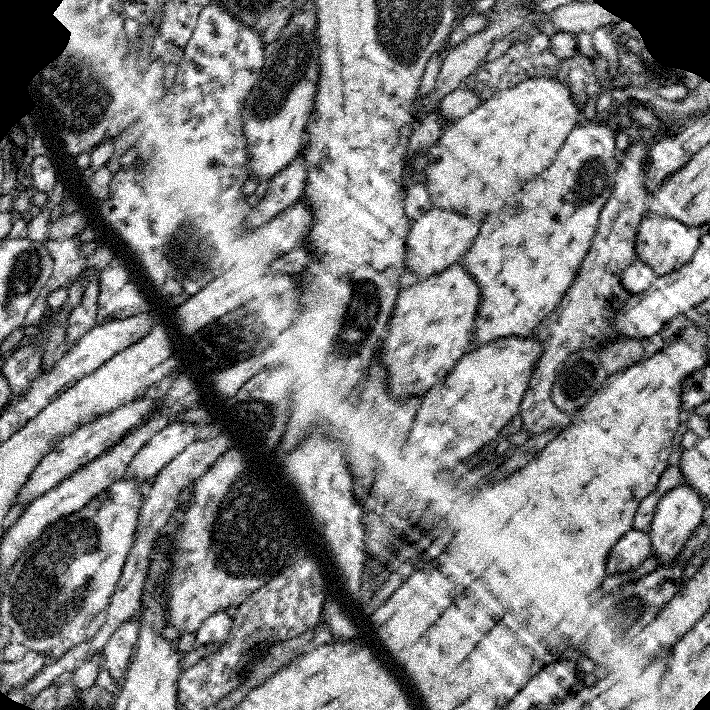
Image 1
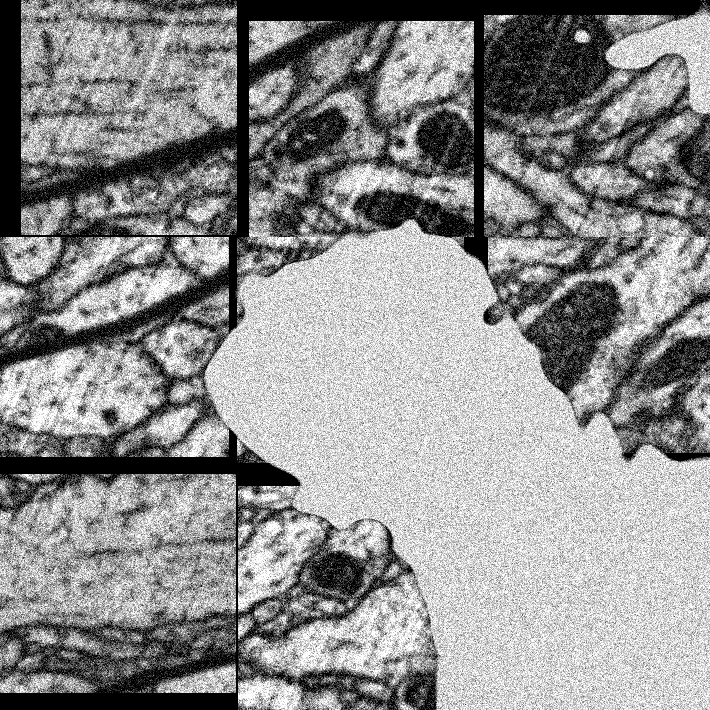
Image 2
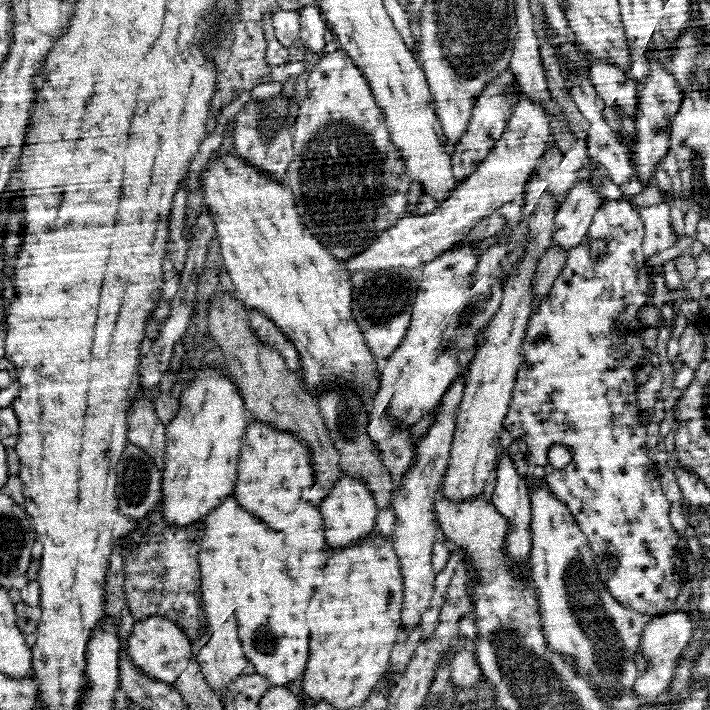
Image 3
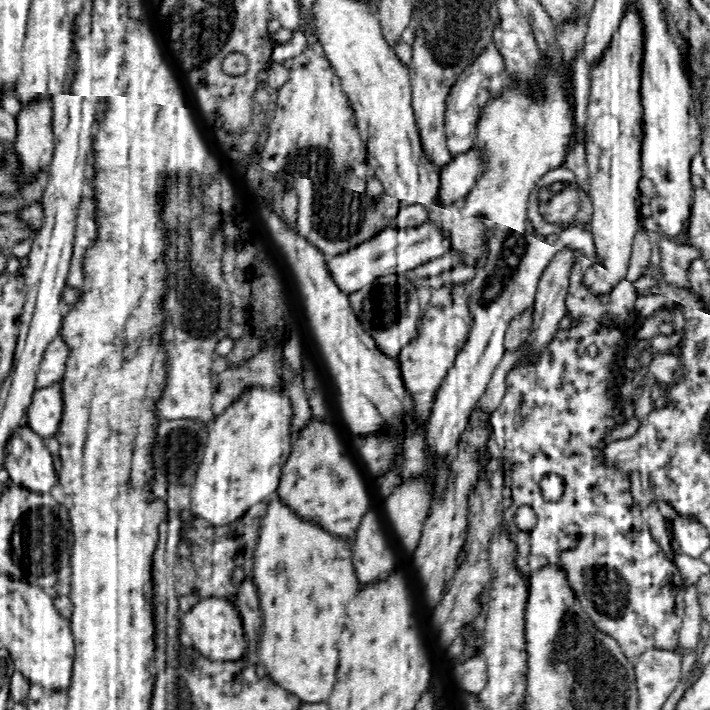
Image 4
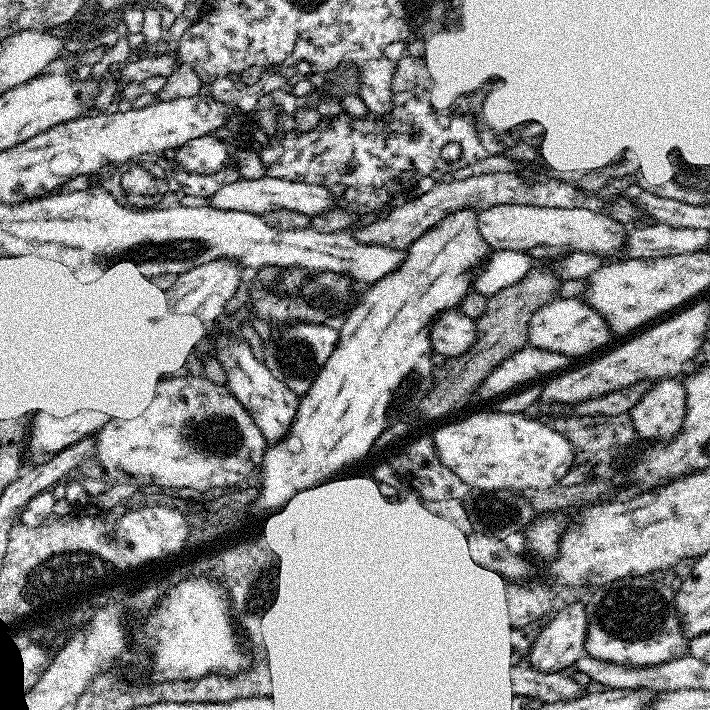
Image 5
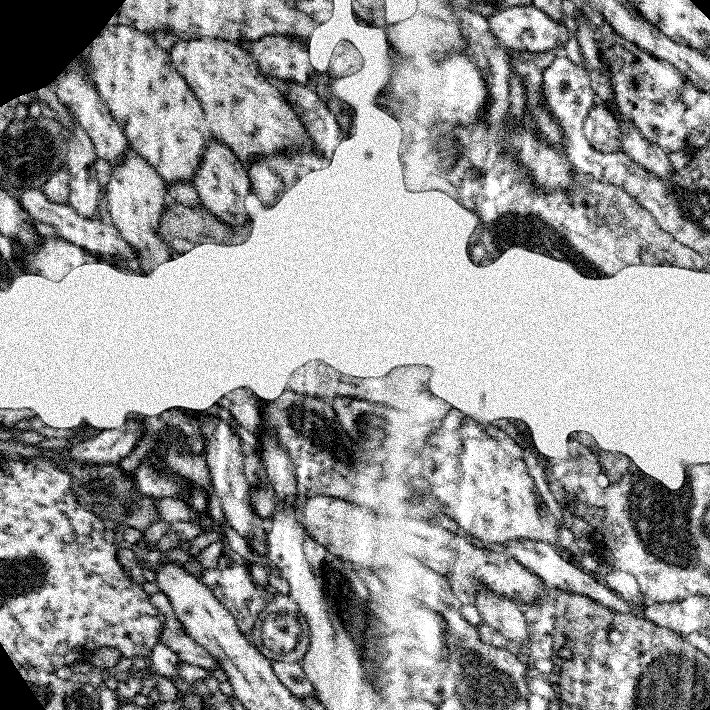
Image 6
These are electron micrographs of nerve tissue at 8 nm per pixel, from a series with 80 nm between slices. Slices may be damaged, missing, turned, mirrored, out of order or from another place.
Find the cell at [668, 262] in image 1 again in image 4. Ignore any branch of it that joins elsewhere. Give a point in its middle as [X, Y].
[213, 627]

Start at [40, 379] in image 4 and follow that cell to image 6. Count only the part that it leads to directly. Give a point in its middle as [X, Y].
[600, 129]

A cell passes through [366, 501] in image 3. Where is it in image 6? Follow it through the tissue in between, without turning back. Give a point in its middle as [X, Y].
[222, 184]

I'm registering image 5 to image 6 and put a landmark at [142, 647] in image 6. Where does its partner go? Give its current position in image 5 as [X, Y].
[189, 50]

